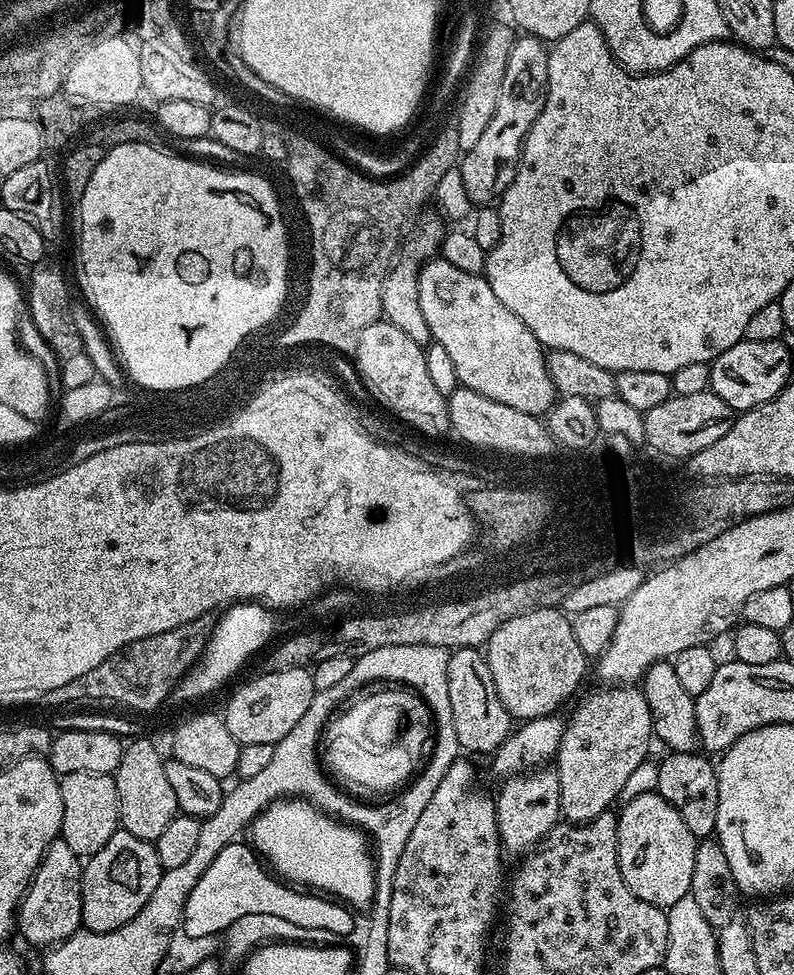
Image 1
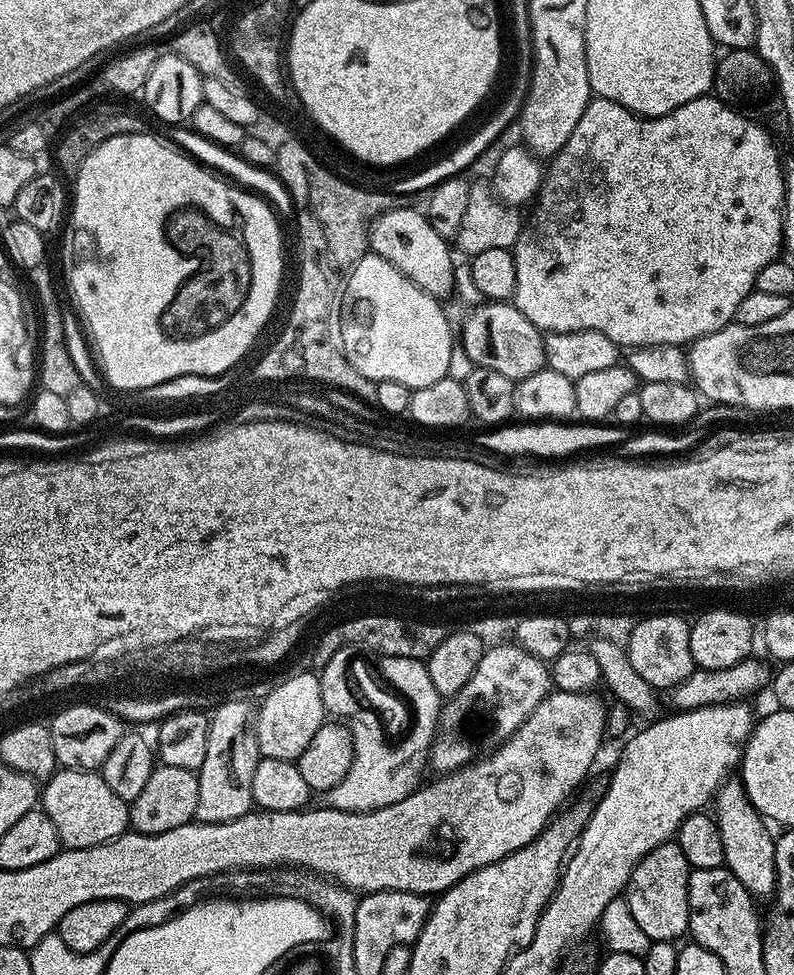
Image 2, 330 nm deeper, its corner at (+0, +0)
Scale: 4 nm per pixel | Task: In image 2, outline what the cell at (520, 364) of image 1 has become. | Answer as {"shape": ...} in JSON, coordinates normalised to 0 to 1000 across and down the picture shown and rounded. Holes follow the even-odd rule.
{"shape":[[[497,211],[489,217],[475,221],[463,231],[465,255],[506,277],[516,289],[550,306],[568,305],[573,296],[576,272],[569,269],[569,258],[564,252],[565,247],[547,236],[539,222],[533,216],[523,217],[519,213]]]}

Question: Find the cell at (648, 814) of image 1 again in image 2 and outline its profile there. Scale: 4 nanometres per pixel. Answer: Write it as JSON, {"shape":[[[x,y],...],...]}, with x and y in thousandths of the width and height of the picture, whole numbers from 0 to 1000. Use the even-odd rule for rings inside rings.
{"shape":[[[849,864],[819,872],[819,876],[814,876],[814,880],[809,880],[809,884],[804,884],[788,912],[788,922],[793,929],[793,937],[798,937],[798,946],[804,946],[804,951],[816,959],[817,965],[844,964],[851,966],[855,965],[856,959],[860,961],[865,957],[869,942],[866,932],[868,893],[864,876],[859,876],[859,872]]]}

